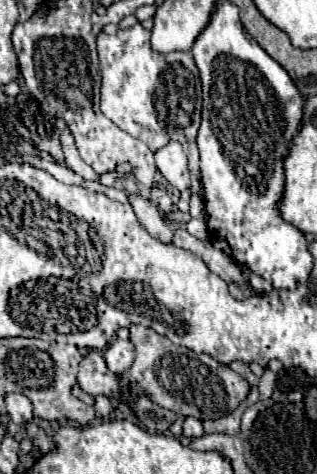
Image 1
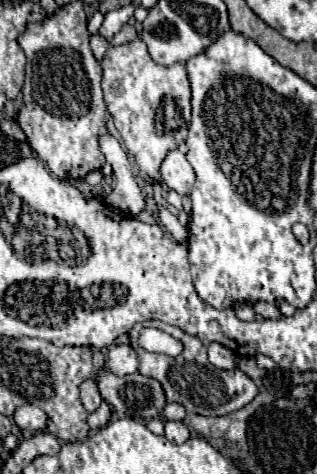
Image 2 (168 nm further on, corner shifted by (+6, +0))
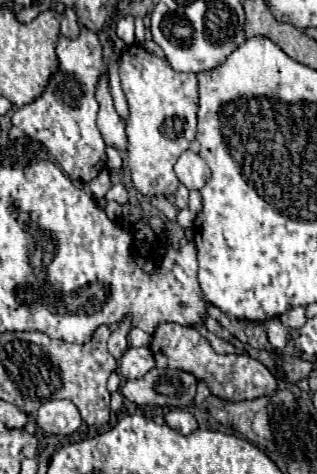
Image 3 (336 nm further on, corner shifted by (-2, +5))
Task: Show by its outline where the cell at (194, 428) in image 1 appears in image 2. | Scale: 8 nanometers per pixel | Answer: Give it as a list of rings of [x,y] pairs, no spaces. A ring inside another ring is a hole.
[[[166,422],[164,428],[166,428],[164,436],[166,436],[170,442],[176,442],[176,444],[186,442],[188,436],[190,436],[190,430],[188,430],[188,426],[186,426],[184,422]]]

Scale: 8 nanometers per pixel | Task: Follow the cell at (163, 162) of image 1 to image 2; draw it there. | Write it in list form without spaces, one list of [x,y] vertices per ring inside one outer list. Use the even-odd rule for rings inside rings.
[[[170,150],[160,166],[160,174],[164,184],[170,190],[176,190],[180,196],[186,196],[192,192],[194,186],[194,170],[186,156],[180,150]]]

